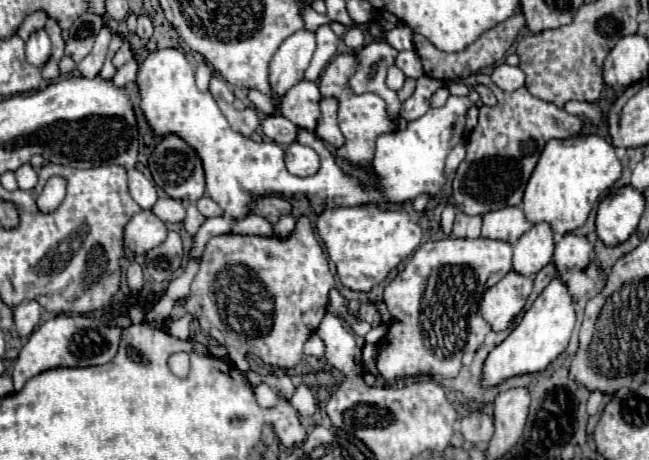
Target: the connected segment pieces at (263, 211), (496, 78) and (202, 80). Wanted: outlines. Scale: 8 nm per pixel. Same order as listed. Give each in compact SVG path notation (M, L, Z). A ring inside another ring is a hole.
M277 195L261 197L261 199L257 199L257 201L253 203L253 213L267 217L273 225L277 223L279 215L289 213L289 209L291 209L291 205L289 205L283 197L277 197Z
M507 63L497 65L491 73L491 79L503 91L515 91L515 89L525 85L525 73L521 71L521 67L513 67L513 65L507 65Z
M201 63L197 68L196 85L200 91L206 92L211 78L211 72L208 66Z

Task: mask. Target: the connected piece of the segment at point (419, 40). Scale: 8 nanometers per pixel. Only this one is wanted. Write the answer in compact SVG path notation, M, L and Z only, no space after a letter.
M513 15L509 17L507 21L495 25L493 29L485 31L473 45L469 45L469 49L465 51L459 51L459 53L445 53L445 51L439 51L437 47L433 47L425 37L421 35L415 35L415 51L419 53L421 61L423 61L423 69L425 69L425 75L429 77L435 77L435 79L441 79L441 81L449 81L455 77L469 77L471 73L477 73L481 71L483 67L491 67L495 63L501 63L505 61L505 53L509 51L509 47L513 45L519 29L525 25L525 17L523 15Z

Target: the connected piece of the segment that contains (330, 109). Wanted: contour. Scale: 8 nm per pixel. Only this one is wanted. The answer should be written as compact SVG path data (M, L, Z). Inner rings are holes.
M323 99L319 103L319 109L321 109L321 119L315 127L317 137L333 147L343 145L343 135L337 127L337 99Z

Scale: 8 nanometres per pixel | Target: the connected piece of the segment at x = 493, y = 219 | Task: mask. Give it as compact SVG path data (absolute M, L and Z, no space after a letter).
M501 207L497 211L489 211L483 215L483 231L481 237L487 239L503 239L509 243L517 243L523 233L527 233L533 223L525 217L521 207Z

